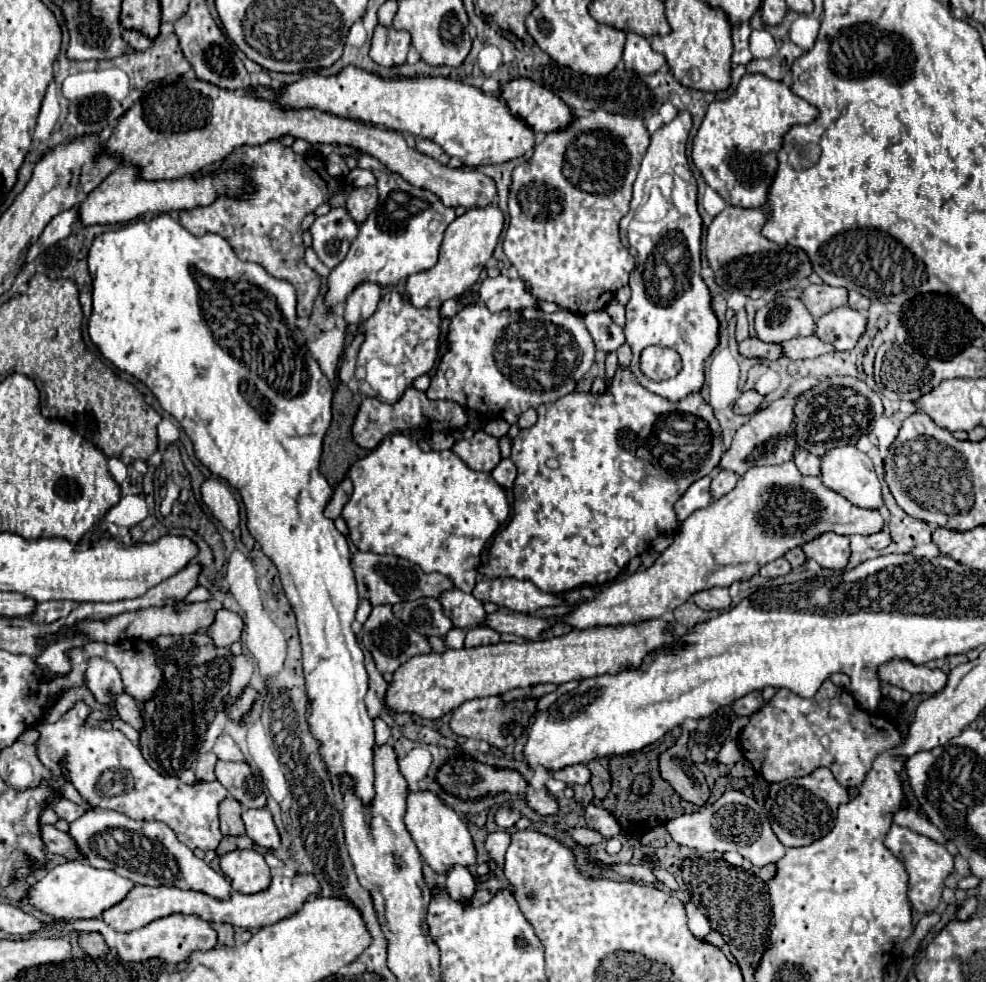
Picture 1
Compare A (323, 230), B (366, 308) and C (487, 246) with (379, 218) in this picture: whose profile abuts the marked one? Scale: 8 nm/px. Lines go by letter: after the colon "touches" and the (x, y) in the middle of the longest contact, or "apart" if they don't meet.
A: touches (348, 248)
B: touches (357, 285)
C: touches (439, 252)

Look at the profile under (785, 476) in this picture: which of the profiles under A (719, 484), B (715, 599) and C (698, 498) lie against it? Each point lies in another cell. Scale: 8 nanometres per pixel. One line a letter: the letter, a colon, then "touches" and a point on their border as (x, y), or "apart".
A: touches (728, 491)
B: touches (707, 588)
C: touches (695, 510)

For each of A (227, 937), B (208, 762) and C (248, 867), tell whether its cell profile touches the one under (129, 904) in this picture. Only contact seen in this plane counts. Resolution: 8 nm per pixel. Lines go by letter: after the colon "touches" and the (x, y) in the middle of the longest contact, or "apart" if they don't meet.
A: touches (225, 922)
B: apart
C: touches (255, 892)

